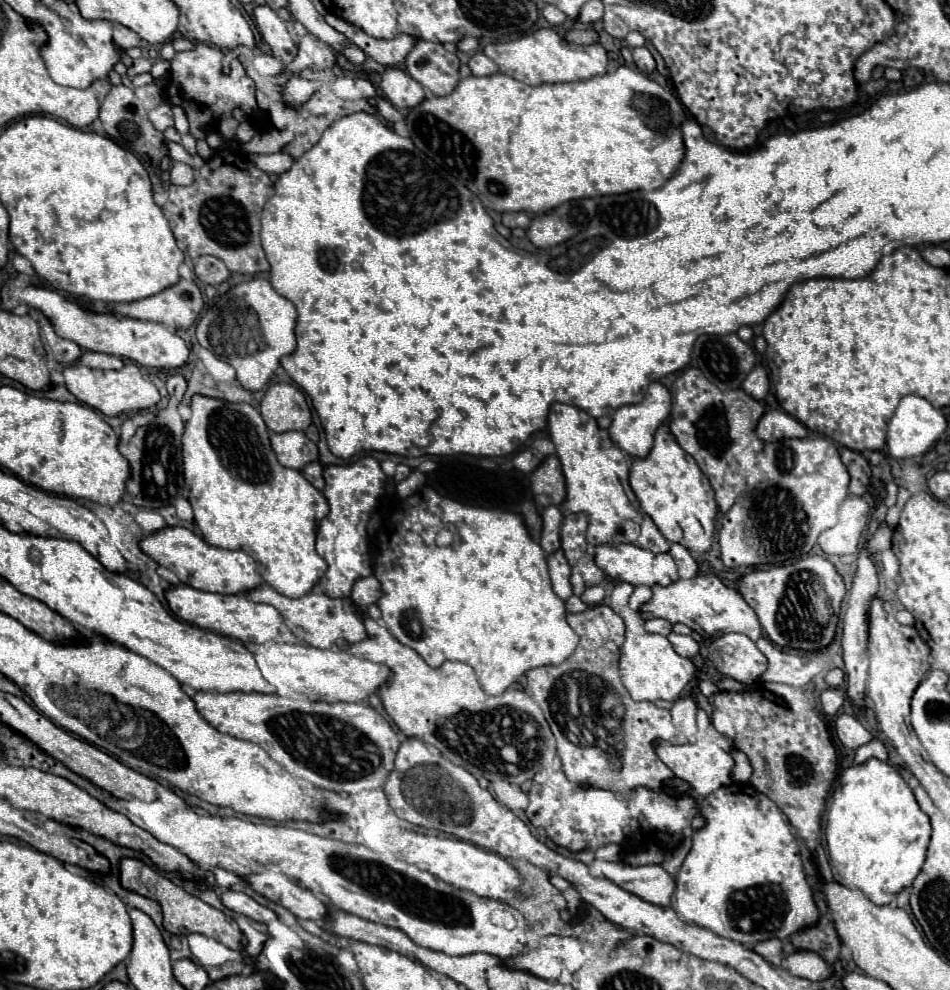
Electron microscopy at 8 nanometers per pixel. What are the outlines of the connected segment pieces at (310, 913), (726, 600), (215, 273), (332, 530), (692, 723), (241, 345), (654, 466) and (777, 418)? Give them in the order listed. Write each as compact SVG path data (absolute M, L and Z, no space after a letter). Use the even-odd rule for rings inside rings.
M265 871L259 875L247 877L249 885L271 901L279 901L285 909L289 909L299 919L325 921L329 917L329 907L309 889L299 885L297 881L285 877L283 873Z
M697 575L687 581L677 579L673 581L673 585L667 587L653 585L653 597L643 605L643 619L653 619L653 617L667 619L669 623L683 623L693 631L697 631L699 635L711 639L731 631L743 633L753 641L757 641L763 635L755 611L747 605L739 589L723 585L721 579L715 575Z
M203 255L195 263L195 275L199 277L201 283L219 285L229 277L229 271L221 259L211 257L211 255Z
M361 457L351 465L331 465L325 469L323 495L329 501L329 515L321 521L317 531L317 553L327 561L329 569L319 581L329 597L349 597L357 579L373 573L373 561L367 547L367 521L379 505L385 487L385 473L373 457Z
M679 699L671 707L673 725L685 735L693 737L697 733L697 705L693 699Z
M267 279L235 285L197 323L197 341L237 371L243 389L259 391L279 367L279 359L295 351L295 305L279 295Z
M661 425L655 433L655 445L645 459L637 459L631 465L631 487L641 503L641 509L653 519L661 535L669 543L679 543L691 553L709 553L713 547L715 521L719 505L709 479L689 453L685 453L677 441L673 441L669 425Z
M767 409L765 417L761 417L761 421L757 423L755 433L765 443L787 437L797 437L797 439L807 437L807 429L795 417L789 417L781 409Z

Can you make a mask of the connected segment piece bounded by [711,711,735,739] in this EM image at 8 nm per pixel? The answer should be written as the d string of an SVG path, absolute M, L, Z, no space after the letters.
M713 711L713 715L711 715L711 723L713 723L713 727L715 727L719 733L723 733L723 735L729 737L729 739L733 739L735 731L733 731L731 721L729 721L727 715L723 715L721 711Z

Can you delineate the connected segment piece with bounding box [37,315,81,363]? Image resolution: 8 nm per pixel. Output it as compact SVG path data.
M39 315L39 333L41 333L41 341L45 343L45 347L53 353L55 361L59 363L75 363L79 357L81 357L81 347L73 341L67 341L67 339L61 339L55 331L53 331L53 325L49 323L47 317Z

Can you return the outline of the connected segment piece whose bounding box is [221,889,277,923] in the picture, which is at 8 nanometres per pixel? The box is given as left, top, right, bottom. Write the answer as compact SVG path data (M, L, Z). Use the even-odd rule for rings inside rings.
M233 889L221 891L221 903L227 909L231 909L235 913L241 913L241 915L257 921L257 923L267 923L271 919L277 919L277 915L269 907L265 907L265 905L257 903L255 899L251 899L249 895L233 891Z

